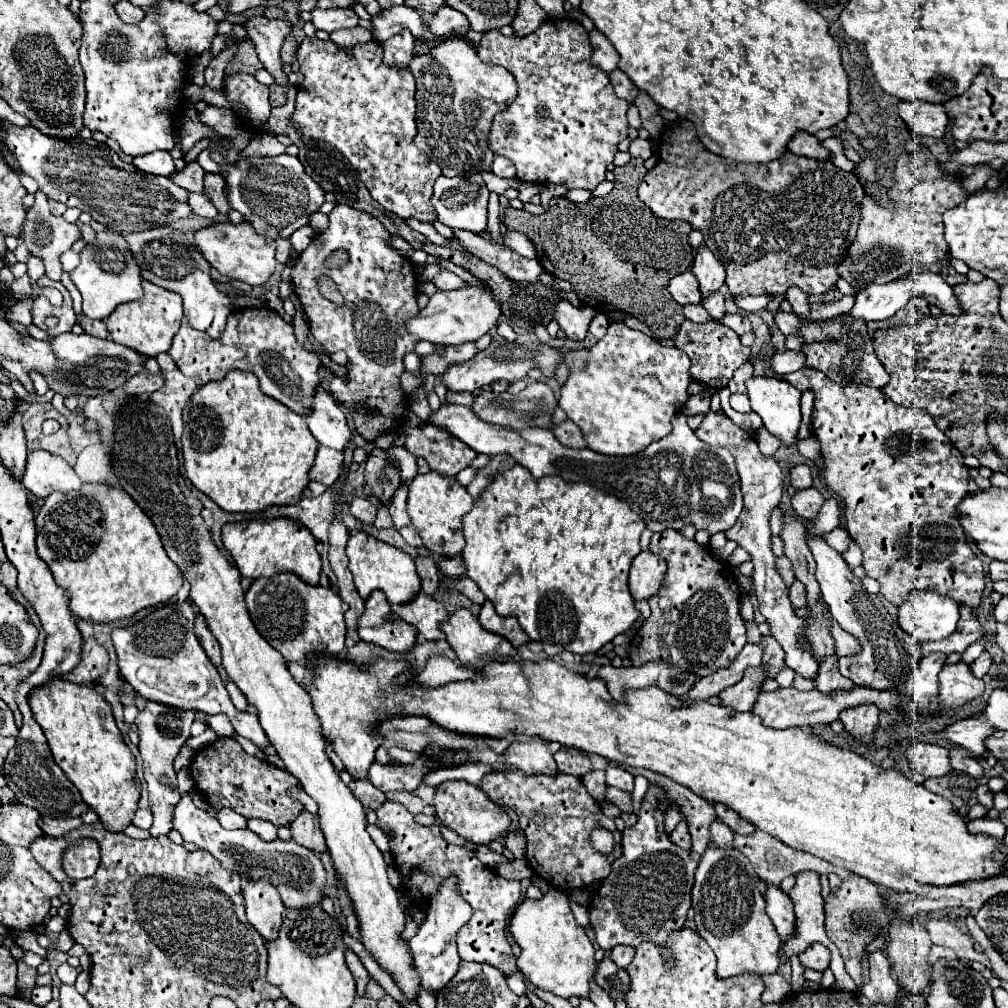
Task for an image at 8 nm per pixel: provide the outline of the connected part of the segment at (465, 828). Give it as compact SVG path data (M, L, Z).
M465 780L457 782L443 782L437 786L435 796L433 796L433 806L435 806L435 818L447 826L449 830L457 832L459 836L475 842L475 844L487 844L491 840L503 838L507 826L511 824L511 818L487 798L487 794Z

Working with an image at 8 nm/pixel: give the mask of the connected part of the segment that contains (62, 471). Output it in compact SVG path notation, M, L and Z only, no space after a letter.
M33 450L27 454L23 486L35 496L47 498L51 492L79 490L81 480L61 456L49 454L45 450Z

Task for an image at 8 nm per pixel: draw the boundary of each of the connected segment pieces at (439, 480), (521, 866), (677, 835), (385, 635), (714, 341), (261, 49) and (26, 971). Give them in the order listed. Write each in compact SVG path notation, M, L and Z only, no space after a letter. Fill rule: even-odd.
M427 472L413 478L409 484L409 500L407 510L411 516L411 524L417 528L417 534L421 536L427 550L439 556L457 556L461 554L465 540L463 540L463 528L461 518L471 510L473 498L467 492L465 486L461 486L455 478L443 478L441 474Z
M511 860L511 862L499 864L497 874L505 880L523 880L523 878L529 878L533 874L533 870L529 868L529 864L525 860Z
M681 820L681 822L677 824L677 828L673 830L671 842L677 842L679 848L683 848L683 850L691 850L691 836L689 836L689 830L687 830L685 820Z
M373 590L365 600L363 616L359 616L357 634L365 642L375 642L393 652L405 652L413 648L417 630L401 618L395 618L385 594Z
M685 320L673 342L679 350L691 356L691 378L715 390L725 388L727 382L733 378L733 372L753 356L751 348L745 348L739 342L739 336L731 328L715 320L709 320L705 324L695 324L691 320Z
M261 16L261 18L251 18L245 24L245 30L255 44L263 68L275 78L279 86L289 86L287 74L283 72L283 62L279 58L279 48L285 36L291 32L289 24L283 20L267 20L265 16Z
M19 962L19 976L17 976L17 990L23 1000L31 1000L31 993L36 986L37 970L29 968L25 962Z

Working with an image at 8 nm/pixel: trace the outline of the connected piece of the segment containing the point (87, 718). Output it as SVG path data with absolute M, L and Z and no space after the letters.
M55 678L29 696L29 706L43 728L53 760L81 792L83 802L97 812L105 830L123 832L137 810L141 782L135 774L135 756L115 726L109 702L95 688Z

